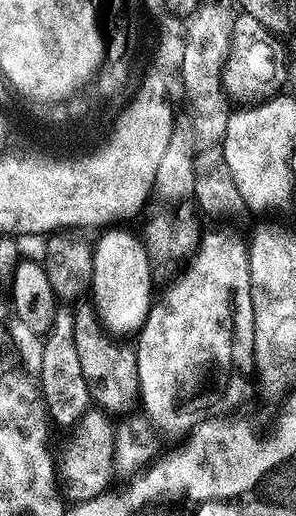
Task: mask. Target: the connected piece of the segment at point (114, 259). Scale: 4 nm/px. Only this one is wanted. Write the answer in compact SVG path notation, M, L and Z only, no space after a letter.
M109 228L98 240L93 252L93 280L91 283L91 305L96 311L100 325L110 335L136 335L147 320L150 306L154 305L152 278L155 278L153 267L149 265L147 252L142 239L135 233L128 234L121 228Z

